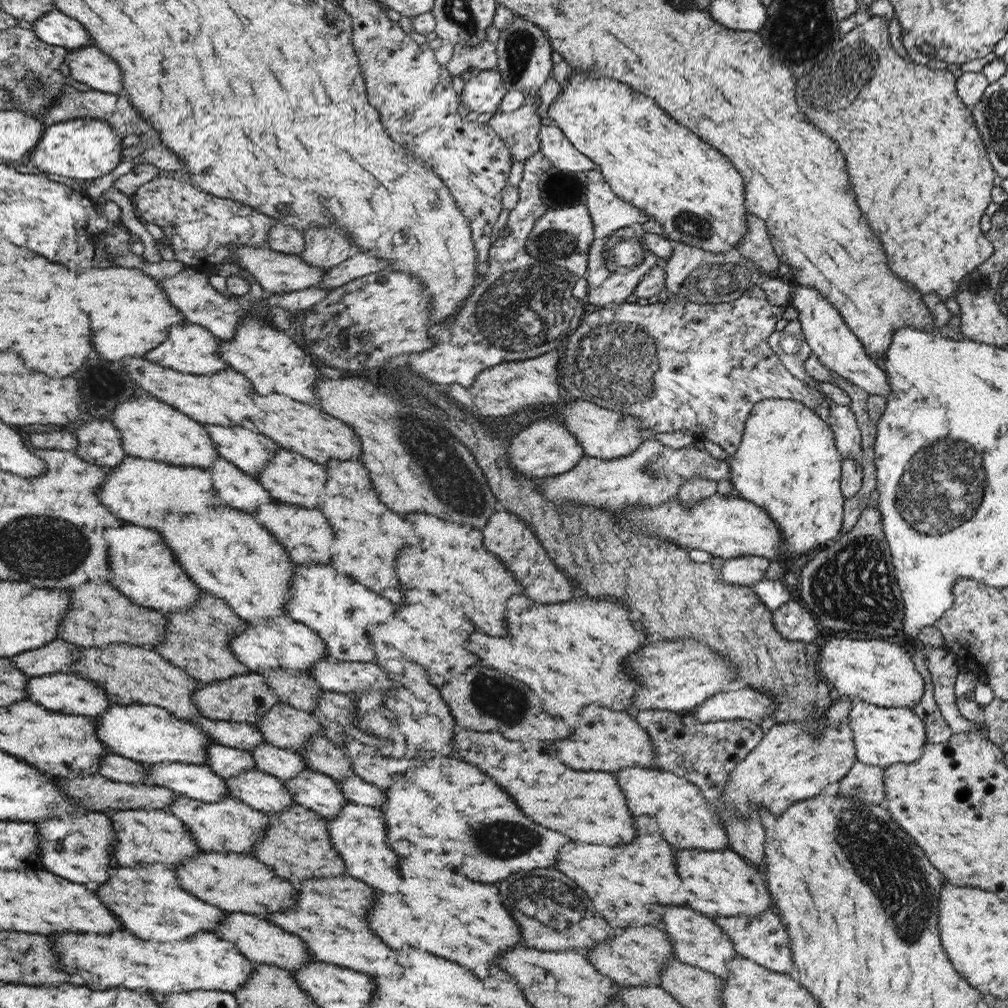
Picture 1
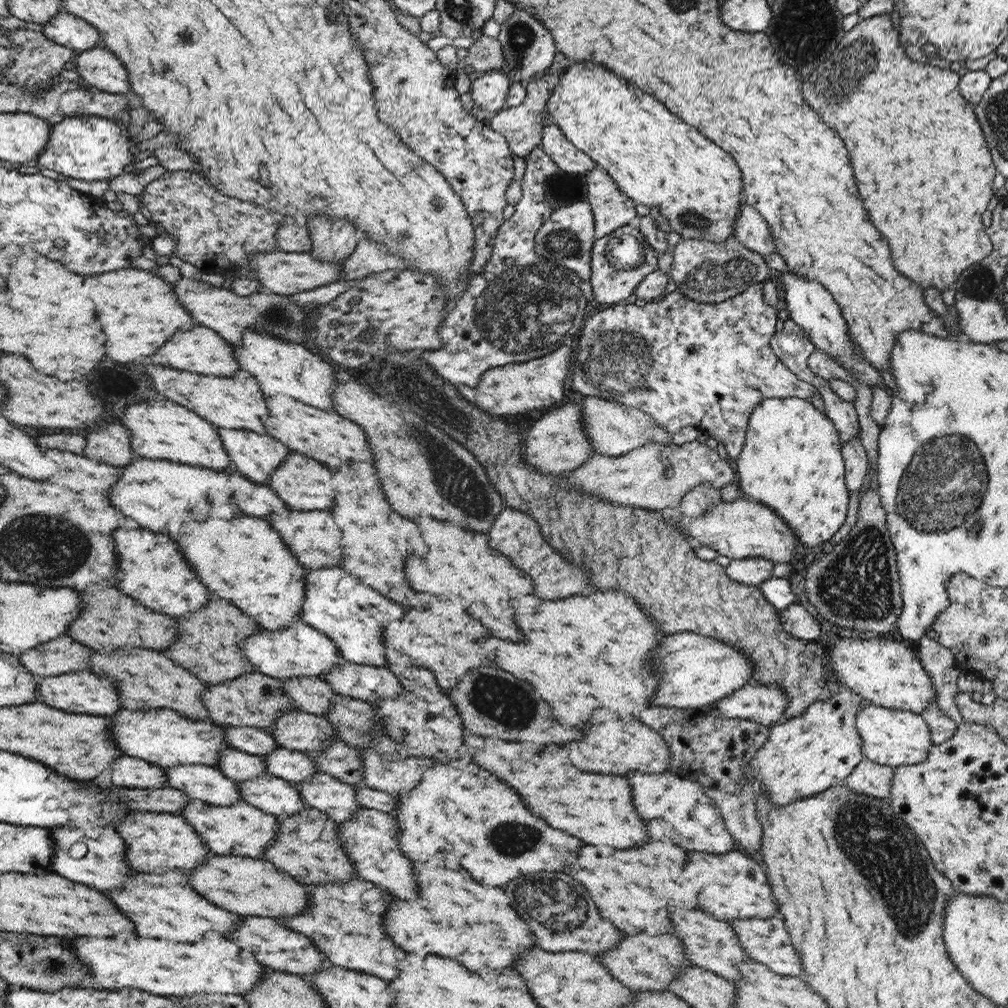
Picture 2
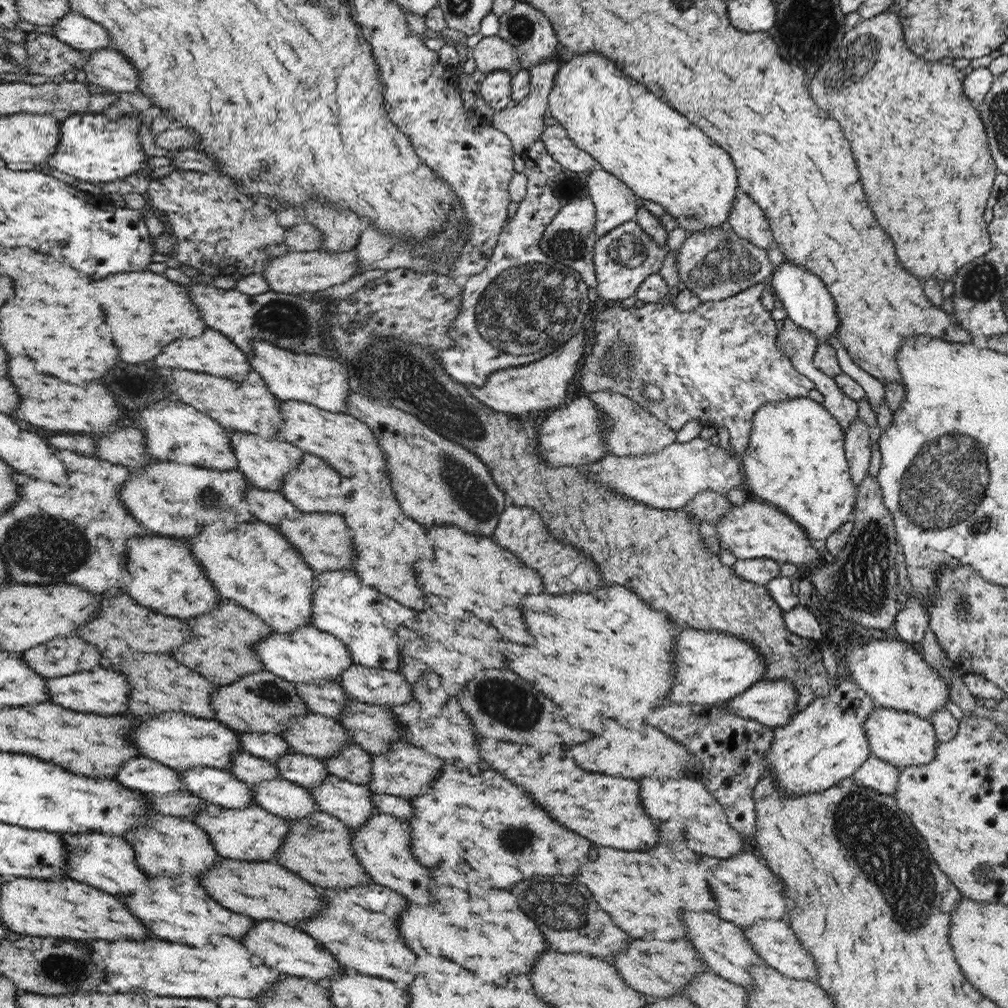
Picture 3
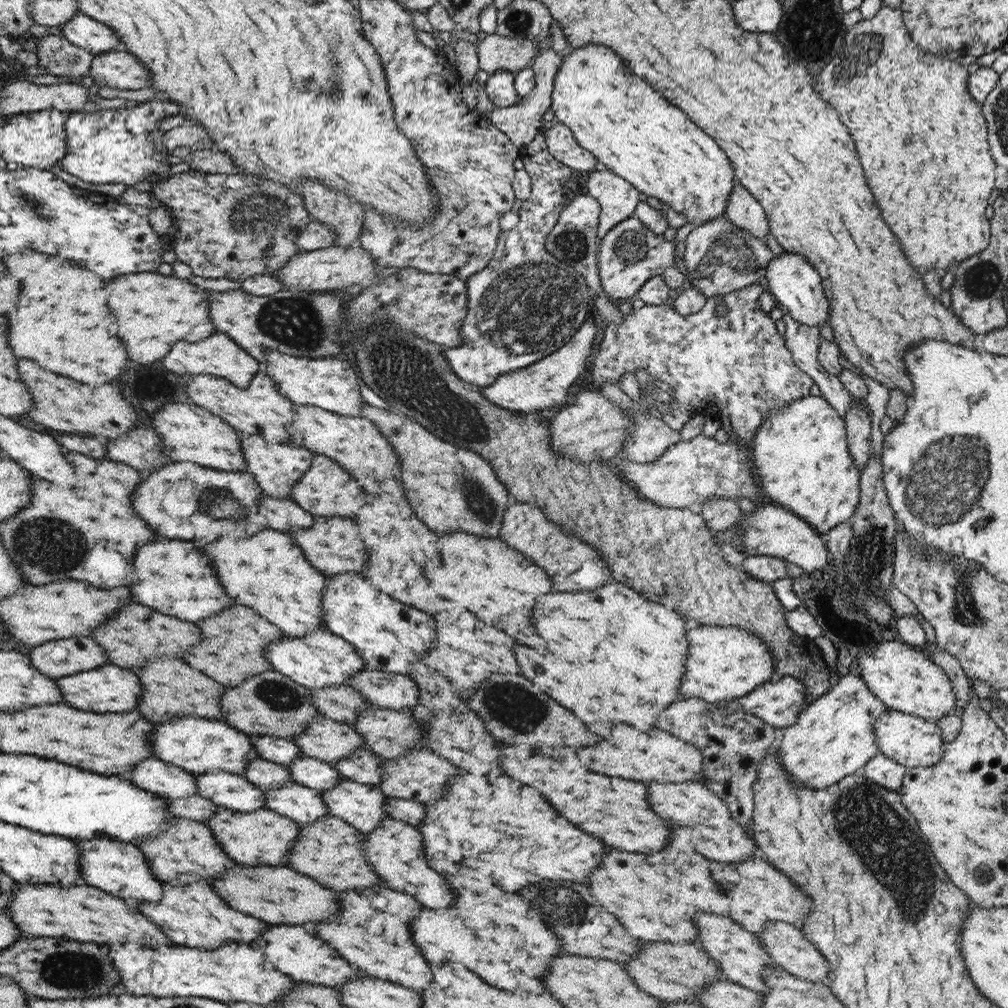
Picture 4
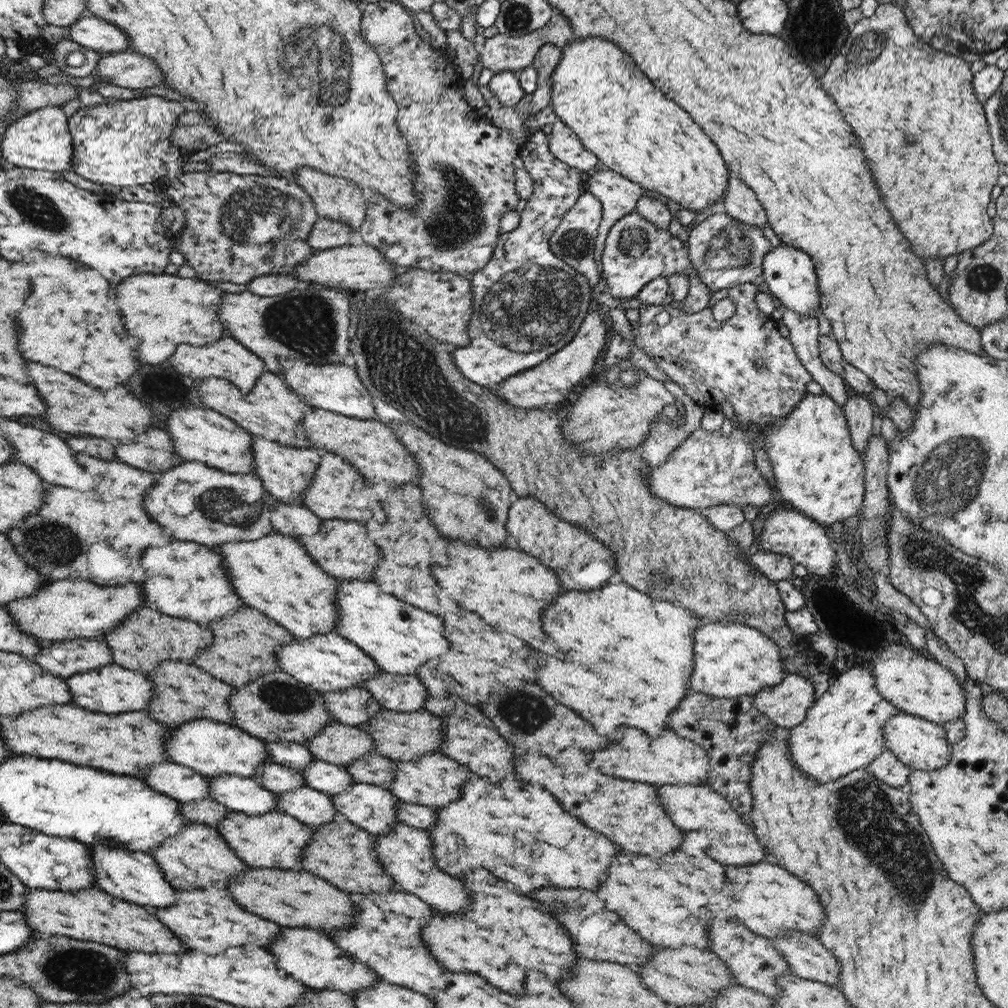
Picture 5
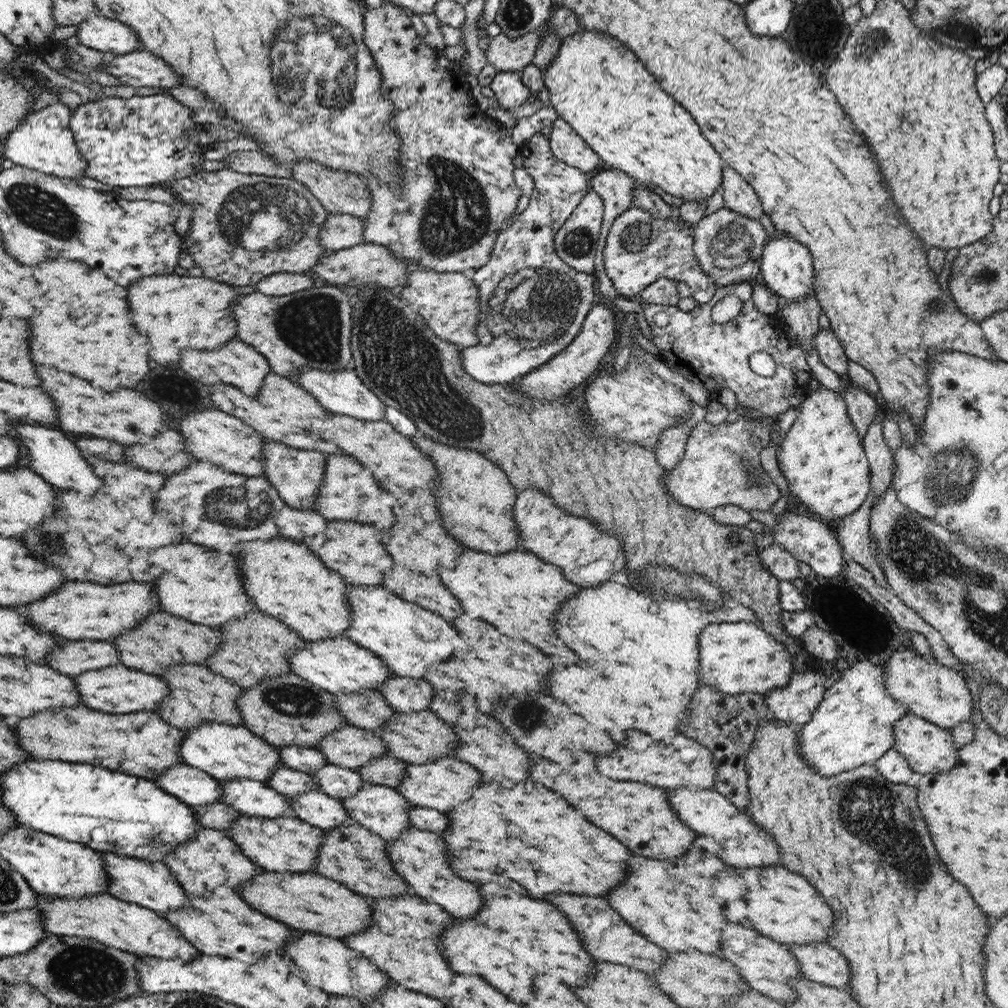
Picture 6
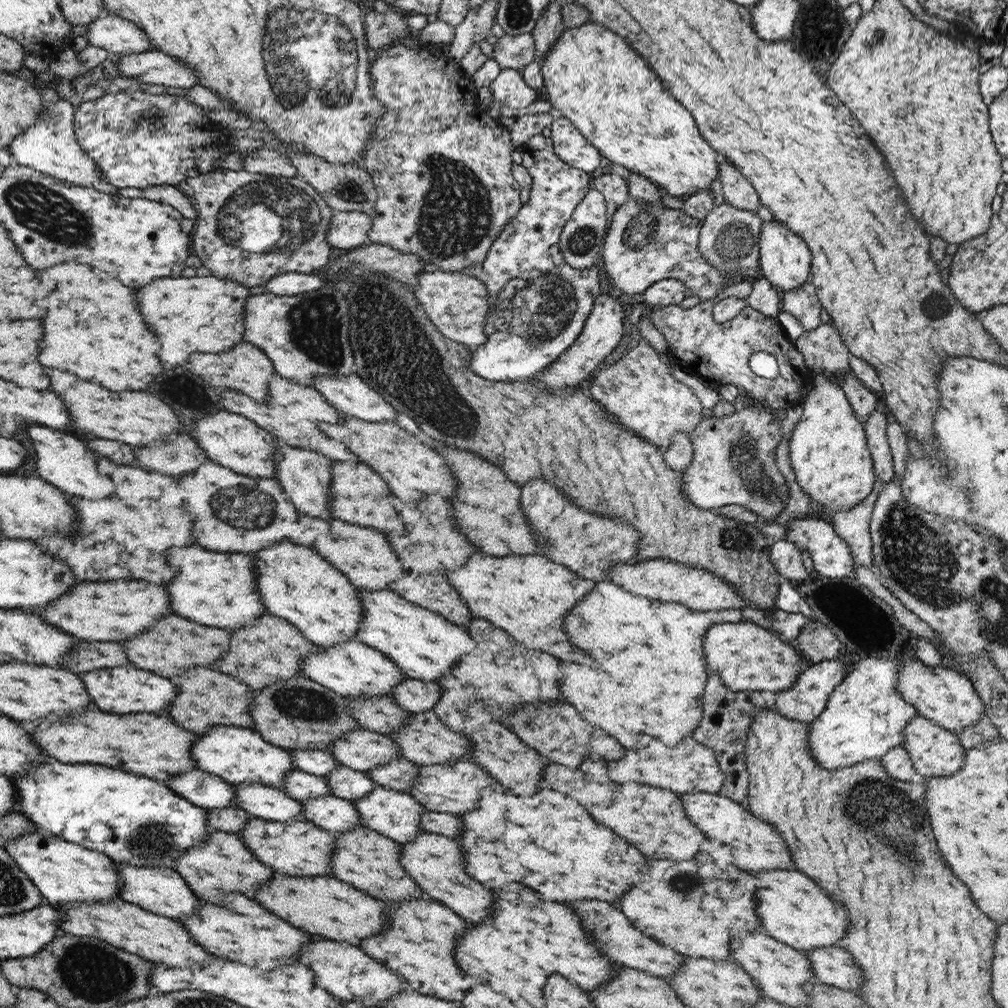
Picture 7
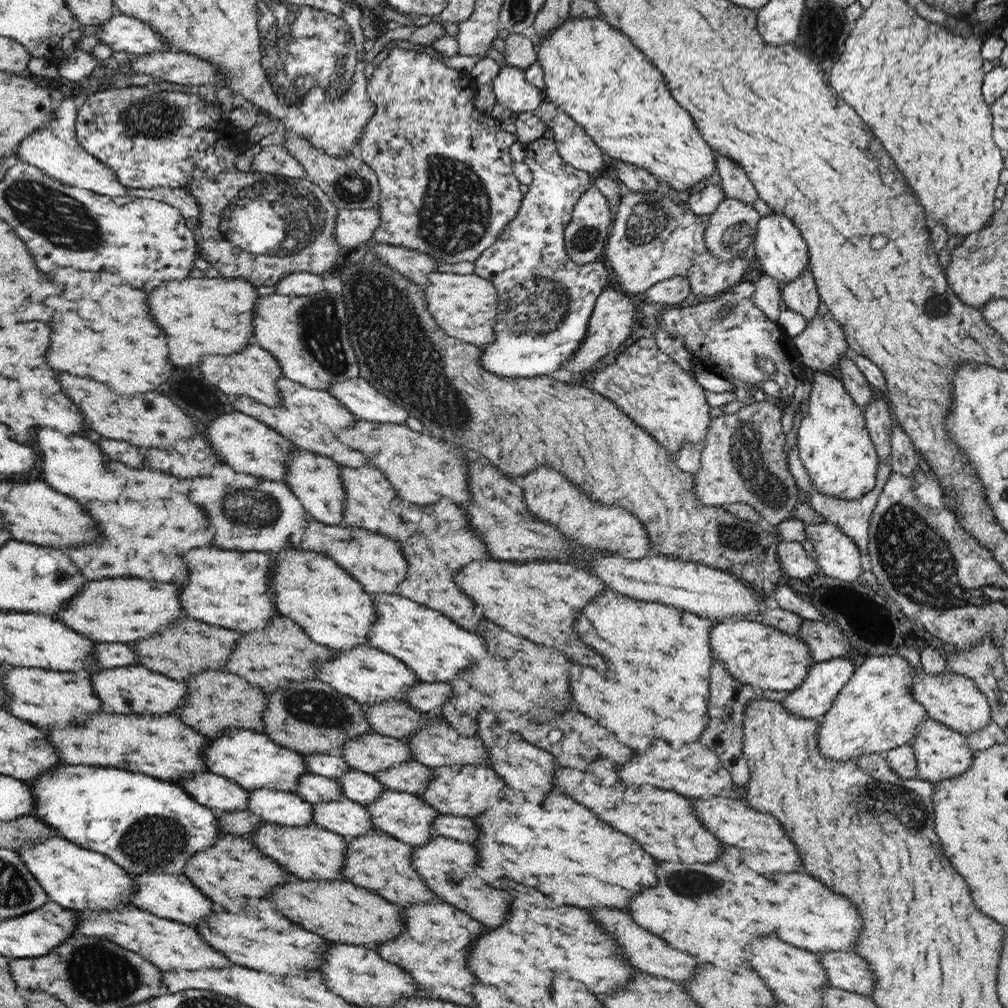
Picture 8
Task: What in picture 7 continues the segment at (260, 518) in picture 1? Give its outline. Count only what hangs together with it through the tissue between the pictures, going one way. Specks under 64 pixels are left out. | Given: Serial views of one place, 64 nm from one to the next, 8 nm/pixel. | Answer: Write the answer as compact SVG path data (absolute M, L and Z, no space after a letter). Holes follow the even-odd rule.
M334 519L329 521L329 532L318 535L312 542L313 548L322 559L328 560L344 572L359 590L375 591L390 589L392 582L402 577L403 568L398 556L390 546L390 540L372 527Z

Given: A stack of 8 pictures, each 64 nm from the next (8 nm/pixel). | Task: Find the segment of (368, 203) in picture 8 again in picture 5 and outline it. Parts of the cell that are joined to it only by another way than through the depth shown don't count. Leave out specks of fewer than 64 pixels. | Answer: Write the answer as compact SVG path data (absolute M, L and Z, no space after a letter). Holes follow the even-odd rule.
M302 166L293 174L292 178L296 178L297 184L308 192L318 216L340 220L346 226L350 226L352 230L359 230L368 210L368 195L358 188L356 182L350 182L350 180L344 180L344 178L338 178L332 174L322 174L318 170L310 170L308 166Z

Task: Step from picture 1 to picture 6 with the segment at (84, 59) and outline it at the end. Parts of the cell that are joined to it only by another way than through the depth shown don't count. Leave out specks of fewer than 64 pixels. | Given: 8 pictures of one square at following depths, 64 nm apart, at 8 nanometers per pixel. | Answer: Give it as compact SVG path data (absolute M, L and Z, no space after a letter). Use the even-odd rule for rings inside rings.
M142 50L108 56L105 72L116 77L120 85L133 86L138 92L148 92L180 85L179 77L171 68L166 60Z

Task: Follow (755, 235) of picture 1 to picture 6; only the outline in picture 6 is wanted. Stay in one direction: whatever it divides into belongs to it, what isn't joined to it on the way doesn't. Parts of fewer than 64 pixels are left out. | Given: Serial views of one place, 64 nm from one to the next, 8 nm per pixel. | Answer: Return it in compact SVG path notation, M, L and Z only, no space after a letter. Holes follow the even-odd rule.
M725 165L722 168L722 198L724 206L740 216L750 220L759 220L763 214L763 206L755 190L732 167Z

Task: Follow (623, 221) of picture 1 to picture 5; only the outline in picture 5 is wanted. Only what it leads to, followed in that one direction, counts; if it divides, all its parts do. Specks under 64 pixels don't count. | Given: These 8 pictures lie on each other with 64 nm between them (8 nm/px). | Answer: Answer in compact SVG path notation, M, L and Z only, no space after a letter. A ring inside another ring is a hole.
M609 169L597 170L592 175L588 181L588 193L594 194L602 204L602 222L594 244L594 261L600 272L598 288L606 293L608 286L602 276L602 254L606 237L618 219L624 218L630 212L635 212L638 198L645 193L645 190L638 183Z

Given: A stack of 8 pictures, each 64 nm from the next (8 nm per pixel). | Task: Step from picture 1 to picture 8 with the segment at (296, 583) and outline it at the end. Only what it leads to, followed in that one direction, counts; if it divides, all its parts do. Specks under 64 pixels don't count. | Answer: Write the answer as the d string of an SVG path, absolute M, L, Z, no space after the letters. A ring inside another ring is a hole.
M398 593L372 595L376 606L376 617L371 627L371 647L394 655L408 670L423 683L448 683L456 676L462 676L472 661L488 657L488 650L478 634L466 632L440 612Z

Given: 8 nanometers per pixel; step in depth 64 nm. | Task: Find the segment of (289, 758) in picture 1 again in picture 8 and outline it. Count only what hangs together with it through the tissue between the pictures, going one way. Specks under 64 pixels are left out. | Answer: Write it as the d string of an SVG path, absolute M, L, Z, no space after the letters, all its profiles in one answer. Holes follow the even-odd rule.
M346 771L337 780L342 790L342 796L348 800L359 802L362 805L370 803L385 789L381 782L378 782L374 775L366 771Z

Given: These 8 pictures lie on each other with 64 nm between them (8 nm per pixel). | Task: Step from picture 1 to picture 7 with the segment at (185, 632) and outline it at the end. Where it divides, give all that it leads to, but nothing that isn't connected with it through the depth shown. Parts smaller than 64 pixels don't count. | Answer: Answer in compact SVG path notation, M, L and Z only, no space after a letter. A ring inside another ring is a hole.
M266 614L257 618L253 624L229 630L233 635L233 642L225 656L216 661L211 668L222 671L222 674L233 675L254 691L276 681L301 675L302 659L318 651L320 647L310 642L292 623L277 617Z

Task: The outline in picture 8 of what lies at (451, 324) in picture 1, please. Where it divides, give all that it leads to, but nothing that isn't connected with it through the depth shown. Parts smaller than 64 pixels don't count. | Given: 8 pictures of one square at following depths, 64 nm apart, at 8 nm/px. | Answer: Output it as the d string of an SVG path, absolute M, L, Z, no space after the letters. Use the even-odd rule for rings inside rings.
M537 138L525 146L524 153L524 162L532 172L533 181L521 200L522 204L515 218L506 225L498 240L475 260L473 272L476 276L492 282L494 289L498 290L498 298L502 300L502 311L498 311L494 323L495 339L484 346L480 364L486 372L508 378L550 375L560 370L564 363L568 363L576 349L582 346L598 295L610 286L607 282L606 264L602 260L578 266L570 260L564 246L566 225L570 222L577 200L591 186L590 176L586 171L578 170L566 162L558 154L553 139Z

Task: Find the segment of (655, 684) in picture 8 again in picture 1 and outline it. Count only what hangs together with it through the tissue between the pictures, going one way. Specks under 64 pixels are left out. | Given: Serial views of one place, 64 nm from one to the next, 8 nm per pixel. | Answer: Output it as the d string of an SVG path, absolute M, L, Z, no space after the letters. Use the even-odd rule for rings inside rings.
M523 594L512 595L506 602L506 636L486 636L474 632L464 642L464 648L478 656L482 666L508 674L512 678L524 682L528 690L536 694L544 702L545 710L554 717L564 719L571 727L580 719L580 712L588 704L606 706L612 710L628 710L632 694L638 690L638 684L622 672L622 660L640 648L644 642L644 632L634 630L628 608L620 600L612 598L586 598L575 596L570 600L550 604L538 604Z

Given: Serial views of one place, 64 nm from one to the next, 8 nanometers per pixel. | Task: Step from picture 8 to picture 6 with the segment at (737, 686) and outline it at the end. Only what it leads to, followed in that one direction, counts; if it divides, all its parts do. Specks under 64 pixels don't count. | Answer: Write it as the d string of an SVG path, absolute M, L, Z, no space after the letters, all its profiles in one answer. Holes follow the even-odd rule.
M705 684L698 688L690 703L690 713L680 725L680 733L704 745L713 754L713 766L718 772L714 789L729 798L739 810L748 811L749 786L746 770L750 746L758 726L766 726L772 712L764 705L763 694L722 694L714 686Z

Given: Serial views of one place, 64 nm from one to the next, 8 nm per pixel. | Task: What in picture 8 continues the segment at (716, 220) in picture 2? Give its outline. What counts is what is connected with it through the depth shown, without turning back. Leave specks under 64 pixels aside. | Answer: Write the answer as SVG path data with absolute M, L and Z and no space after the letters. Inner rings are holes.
M567 20L558 29L540 41L537 62L543 71L544 96L556 102L560 111L574 118L591 140L613 161L634 164L644 168L658 181L664 180L667 188L681 192L696 186L712 176L716 170L716 153L702 139L692 116L674 102L666 90L662 74L632 46L632 42L602 20Z

